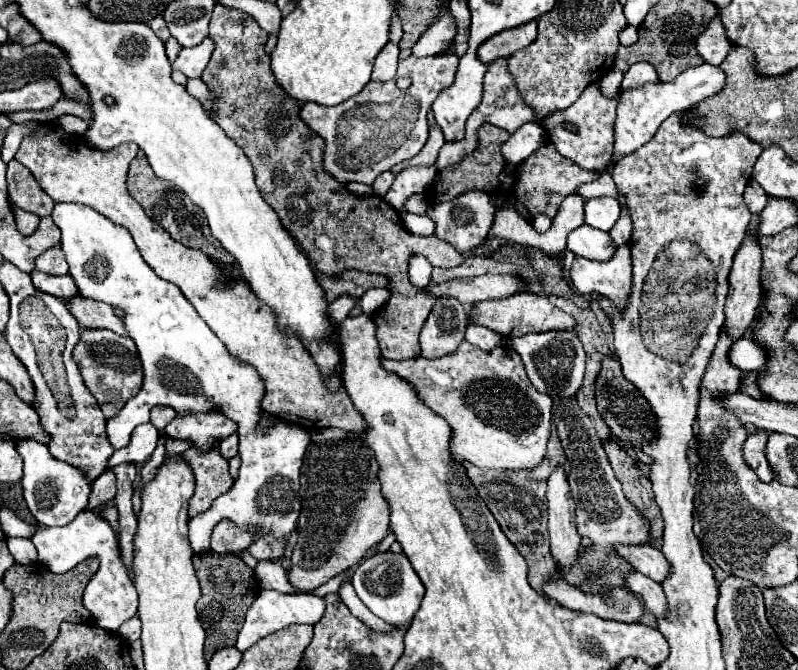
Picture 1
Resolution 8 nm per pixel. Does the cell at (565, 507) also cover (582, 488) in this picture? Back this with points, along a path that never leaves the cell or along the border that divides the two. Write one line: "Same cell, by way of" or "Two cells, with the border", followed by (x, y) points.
Two cells, with the border (565, 465), (568, 470), (568, 480), (573, 499), (576, 503), (577, 531), (582, 537)

